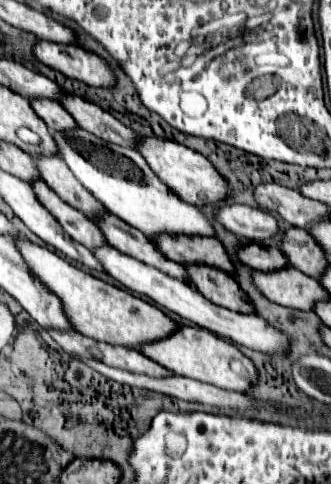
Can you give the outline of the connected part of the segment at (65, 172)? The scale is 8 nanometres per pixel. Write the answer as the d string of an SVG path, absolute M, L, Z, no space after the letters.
M38 156L34 158L44 182L72 208L84 212L88 218L98 220L108 210L72 176L72 170L58 156Z

